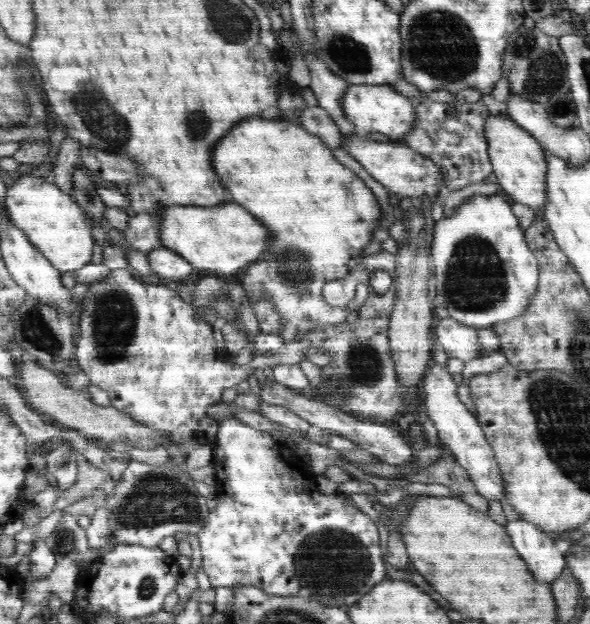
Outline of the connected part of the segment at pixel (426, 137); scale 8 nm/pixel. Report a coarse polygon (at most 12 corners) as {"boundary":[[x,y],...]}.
{"boundary":[[482,99],[424,100],[401,142],[438,165],[448,193],[493,167]]}

